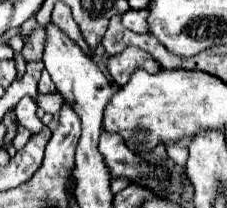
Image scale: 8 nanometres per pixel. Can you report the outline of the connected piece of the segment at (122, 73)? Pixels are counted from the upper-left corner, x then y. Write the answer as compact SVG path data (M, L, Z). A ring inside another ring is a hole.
M128 48L122 54L116 54L108 60L108 70L112 74L112 80L120 86L124 86L128 82L128 78L136 72L136 70L148 70L148 72L160 72L160 64L156 64L156 60L152 56L148 56L142 50L136 48Z

